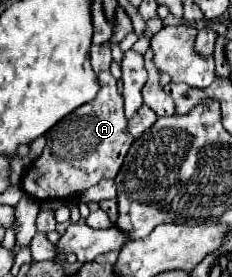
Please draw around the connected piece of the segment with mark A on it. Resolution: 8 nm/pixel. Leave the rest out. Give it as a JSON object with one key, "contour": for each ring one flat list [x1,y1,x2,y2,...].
{"contour":[[91,45,89,61,99,77,99,93,93,101,81,105,67,117,63,117,45,137,47,147,43,155,31,165,23,177,23,189,27,195,39,201,63,201,73,195,81,195,101,179,115,179,123,159,135,141,127,133,127,121,123,115,123,97,117,93,115,77,109,71,111,49,109,45]]}

